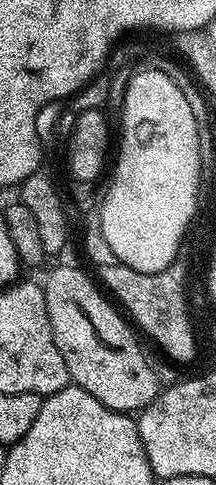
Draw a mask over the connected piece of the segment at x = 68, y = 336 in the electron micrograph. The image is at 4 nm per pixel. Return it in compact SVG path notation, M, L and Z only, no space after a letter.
M54 268L44 280L56 350L64 354L64 366L68 366L70 379L77 387L88 390L92 398L113 412L138 414L158 396L158 376L146 361L127 317L94 284L78 268Z

